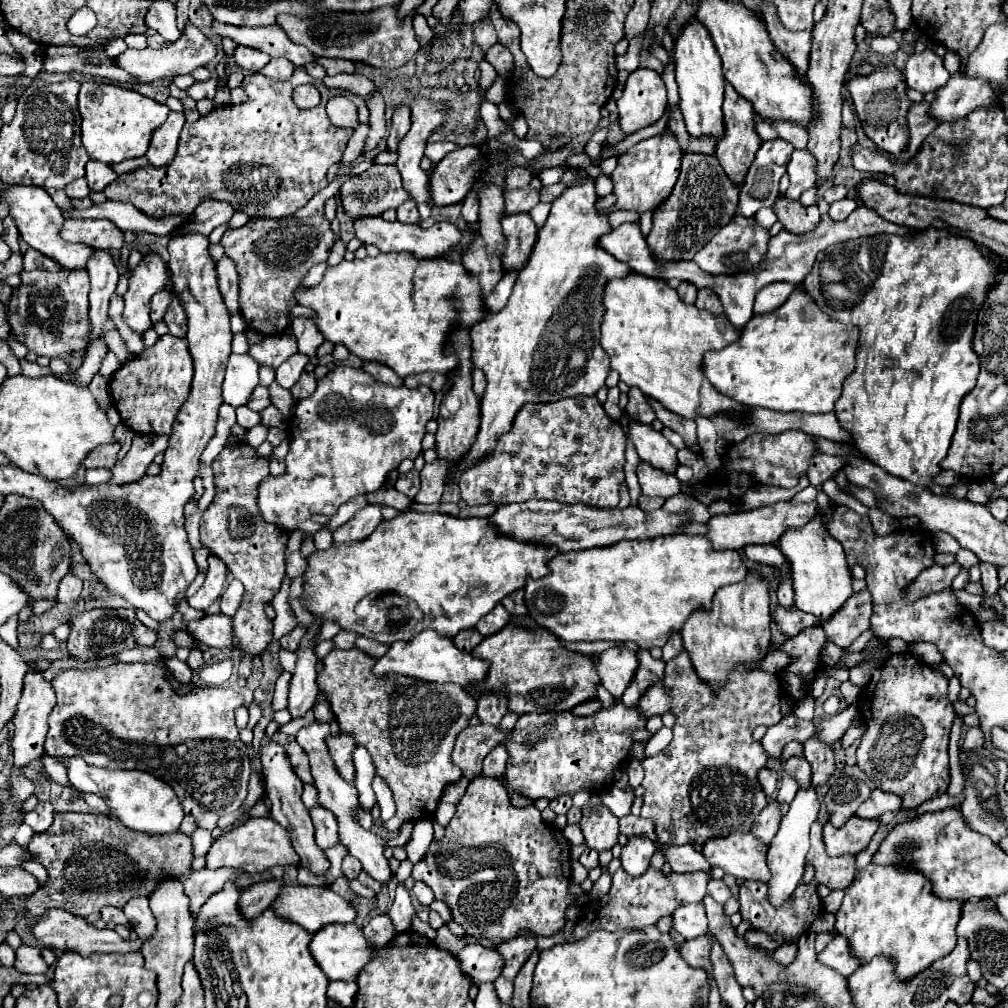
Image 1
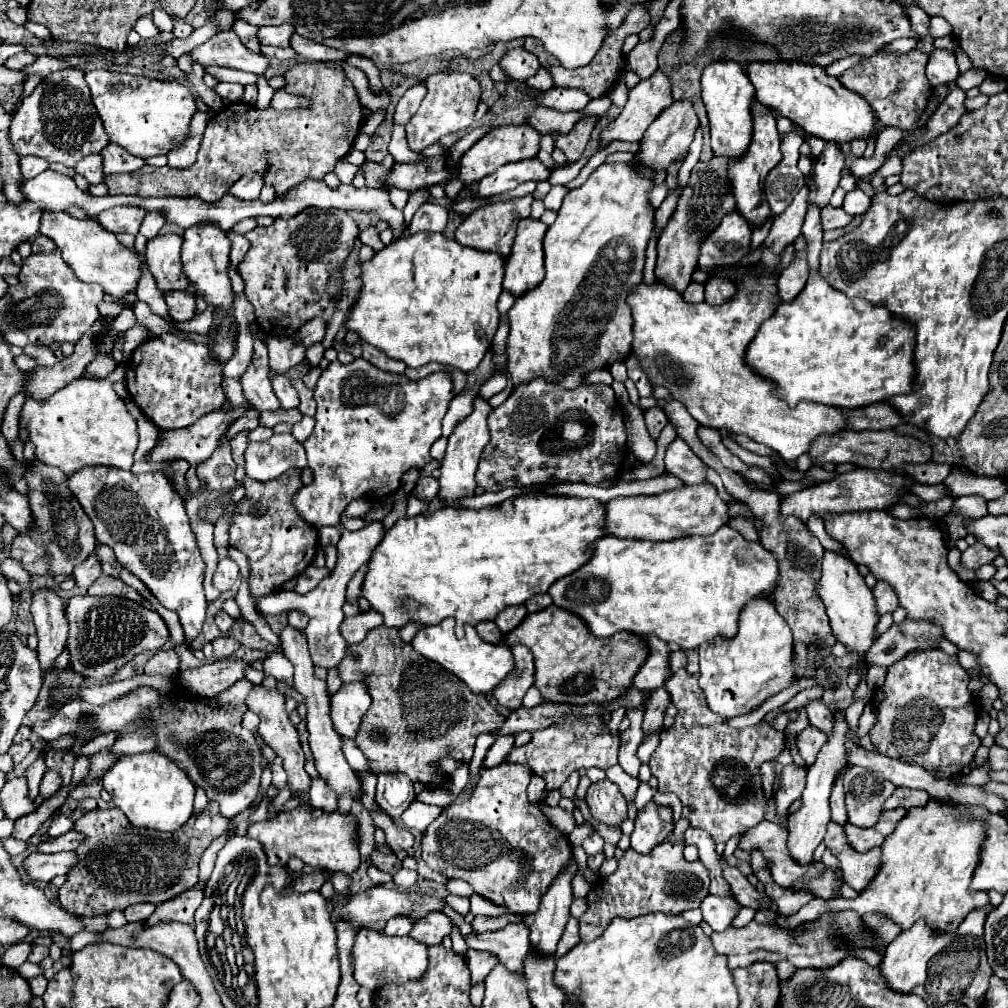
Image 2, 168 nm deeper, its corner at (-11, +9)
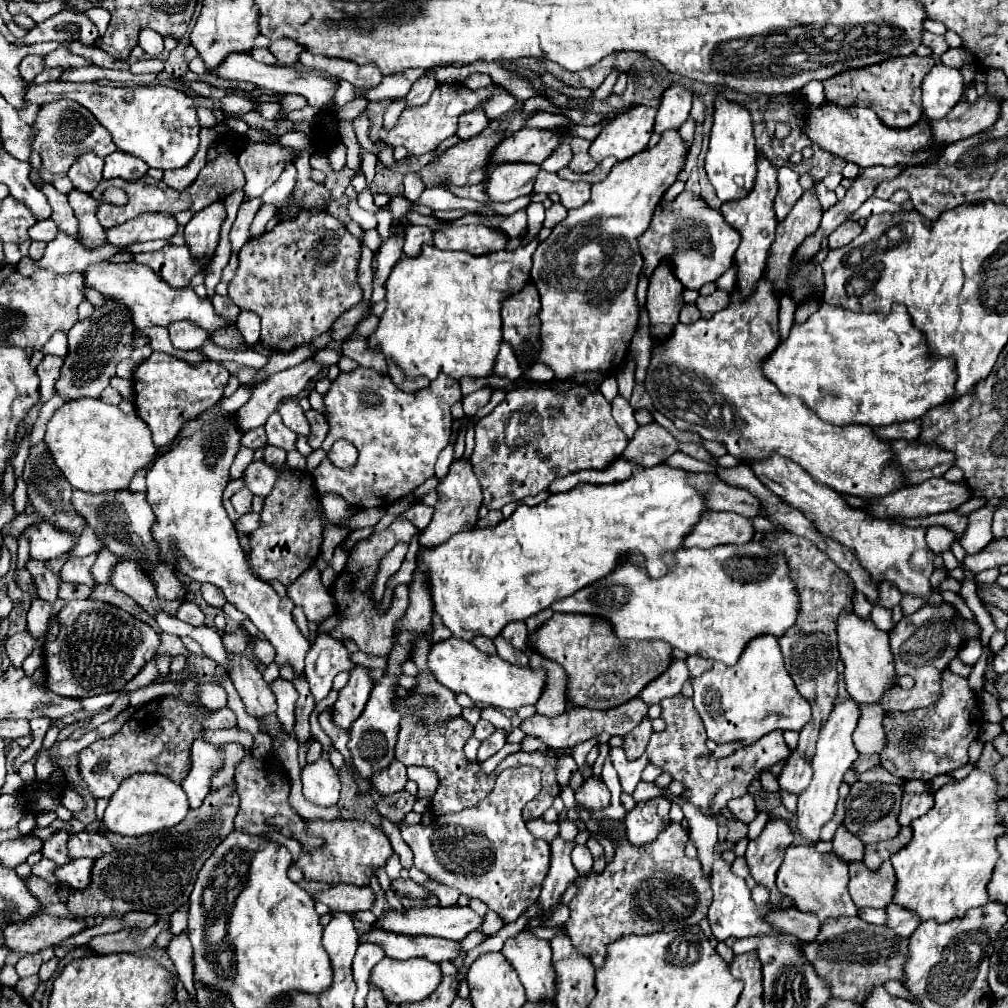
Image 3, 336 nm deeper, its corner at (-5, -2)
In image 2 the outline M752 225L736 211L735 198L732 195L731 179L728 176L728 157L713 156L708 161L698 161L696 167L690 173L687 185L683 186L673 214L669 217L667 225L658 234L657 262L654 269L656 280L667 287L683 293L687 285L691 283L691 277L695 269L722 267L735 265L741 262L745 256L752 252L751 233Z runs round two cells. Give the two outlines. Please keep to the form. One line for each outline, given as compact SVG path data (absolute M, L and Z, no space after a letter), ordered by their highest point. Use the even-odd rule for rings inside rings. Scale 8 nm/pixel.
M714 155L709 162L698 161L690 173L687 185L681 189L677 205L667 225L657 236L657 266L654 269L656 280L683 293L692 281L691 274L698 269L700 248L704 240L719 227L724 217L734 211L736 203L728 176L728 157Z
M739 211L731 212L703 242L697 267L703 271L711 267L735 265L752 252L752 225Z

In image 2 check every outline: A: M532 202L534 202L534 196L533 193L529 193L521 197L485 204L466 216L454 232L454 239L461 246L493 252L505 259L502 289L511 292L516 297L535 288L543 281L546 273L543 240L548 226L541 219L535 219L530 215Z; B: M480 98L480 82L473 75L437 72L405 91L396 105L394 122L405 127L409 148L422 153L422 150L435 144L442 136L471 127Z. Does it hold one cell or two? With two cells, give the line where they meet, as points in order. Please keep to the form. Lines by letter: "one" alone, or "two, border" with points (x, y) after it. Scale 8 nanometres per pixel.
A: two, border (530, 215), (517, 221), (512, 244), (505, 259)
B: two, border (423, 82), (426, 87), (425, 94), (405, 126)

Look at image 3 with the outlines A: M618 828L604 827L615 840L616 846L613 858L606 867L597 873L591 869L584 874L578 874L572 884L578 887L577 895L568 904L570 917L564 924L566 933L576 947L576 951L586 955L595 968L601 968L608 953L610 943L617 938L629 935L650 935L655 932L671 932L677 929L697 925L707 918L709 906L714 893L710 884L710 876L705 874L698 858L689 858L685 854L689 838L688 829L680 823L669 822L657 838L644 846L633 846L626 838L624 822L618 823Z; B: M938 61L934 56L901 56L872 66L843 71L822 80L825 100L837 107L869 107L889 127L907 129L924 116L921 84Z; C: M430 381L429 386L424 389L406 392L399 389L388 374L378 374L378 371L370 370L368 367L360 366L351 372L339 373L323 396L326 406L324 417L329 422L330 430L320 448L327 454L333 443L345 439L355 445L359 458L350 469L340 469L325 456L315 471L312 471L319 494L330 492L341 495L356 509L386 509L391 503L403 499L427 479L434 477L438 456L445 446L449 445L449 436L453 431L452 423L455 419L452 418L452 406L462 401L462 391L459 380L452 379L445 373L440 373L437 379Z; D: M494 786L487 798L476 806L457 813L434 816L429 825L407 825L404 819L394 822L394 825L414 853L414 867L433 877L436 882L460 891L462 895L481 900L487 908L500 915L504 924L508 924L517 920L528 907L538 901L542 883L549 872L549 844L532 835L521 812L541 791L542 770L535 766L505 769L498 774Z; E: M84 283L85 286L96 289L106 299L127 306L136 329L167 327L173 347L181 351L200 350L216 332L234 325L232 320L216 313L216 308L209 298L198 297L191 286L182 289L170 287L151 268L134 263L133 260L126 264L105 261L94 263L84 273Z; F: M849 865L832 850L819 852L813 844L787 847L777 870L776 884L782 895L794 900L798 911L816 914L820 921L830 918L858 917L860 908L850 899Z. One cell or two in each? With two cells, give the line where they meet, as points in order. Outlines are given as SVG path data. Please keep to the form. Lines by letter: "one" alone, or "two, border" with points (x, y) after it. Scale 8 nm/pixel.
A: one
B: one
C: one
D: one
E: two, border (167, 327), (176, 320), (186, 319), (200, 326), (209, 338)
F: one

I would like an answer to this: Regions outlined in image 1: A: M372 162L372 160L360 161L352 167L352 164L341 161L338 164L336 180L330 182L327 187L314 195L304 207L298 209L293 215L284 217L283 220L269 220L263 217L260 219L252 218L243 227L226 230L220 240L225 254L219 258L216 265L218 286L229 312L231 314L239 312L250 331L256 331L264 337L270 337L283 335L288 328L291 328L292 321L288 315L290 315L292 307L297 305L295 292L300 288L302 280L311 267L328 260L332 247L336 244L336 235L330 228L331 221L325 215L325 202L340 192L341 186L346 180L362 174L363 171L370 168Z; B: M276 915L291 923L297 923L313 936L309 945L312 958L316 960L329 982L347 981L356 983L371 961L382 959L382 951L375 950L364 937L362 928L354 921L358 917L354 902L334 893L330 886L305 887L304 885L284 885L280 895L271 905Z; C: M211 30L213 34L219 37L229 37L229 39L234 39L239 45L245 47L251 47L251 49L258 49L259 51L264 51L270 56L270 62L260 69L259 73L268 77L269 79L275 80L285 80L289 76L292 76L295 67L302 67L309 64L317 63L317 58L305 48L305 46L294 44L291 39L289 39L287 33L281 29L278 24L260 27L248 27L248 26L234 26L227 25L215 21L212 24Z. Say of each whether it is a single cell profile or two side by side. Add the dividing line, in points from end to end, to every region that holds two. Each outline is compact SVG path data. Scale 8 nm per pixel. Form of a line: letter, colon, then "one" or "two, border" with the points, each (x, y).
A: two, border (225, 254), (233, 261), (238, 276), (239, 312)
B: two, border (353, 922), (328, 924), (313, 936)
C: two, border (270, 58), (284, 57), (295, 66)

